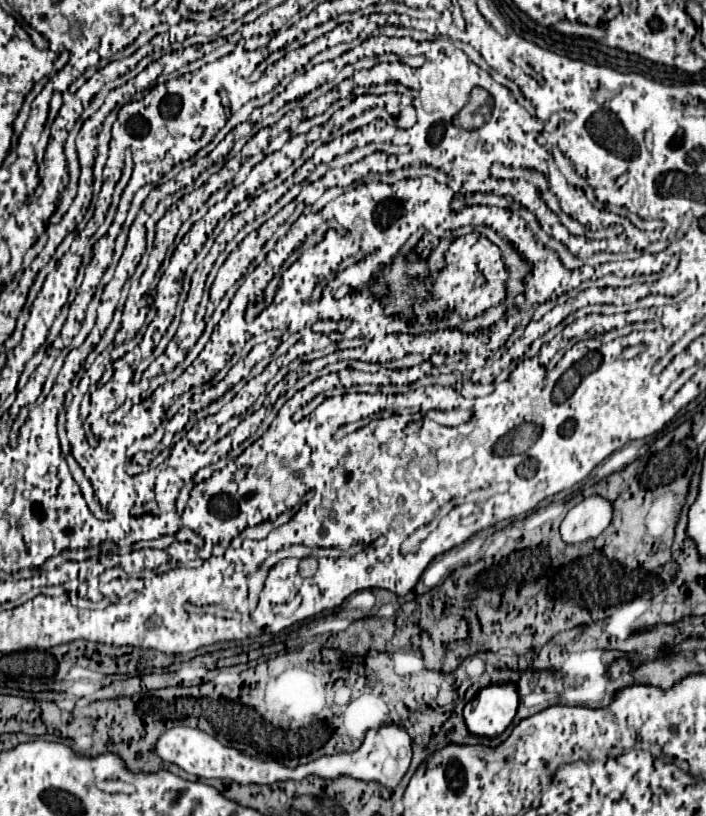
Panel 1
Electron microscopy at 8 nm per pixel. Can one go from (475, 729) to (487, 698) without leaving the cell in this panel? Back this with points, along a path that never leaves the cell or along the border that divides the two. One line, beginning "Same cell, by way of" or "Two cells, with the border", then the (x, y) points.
Same cell, by way of (479, 714)

